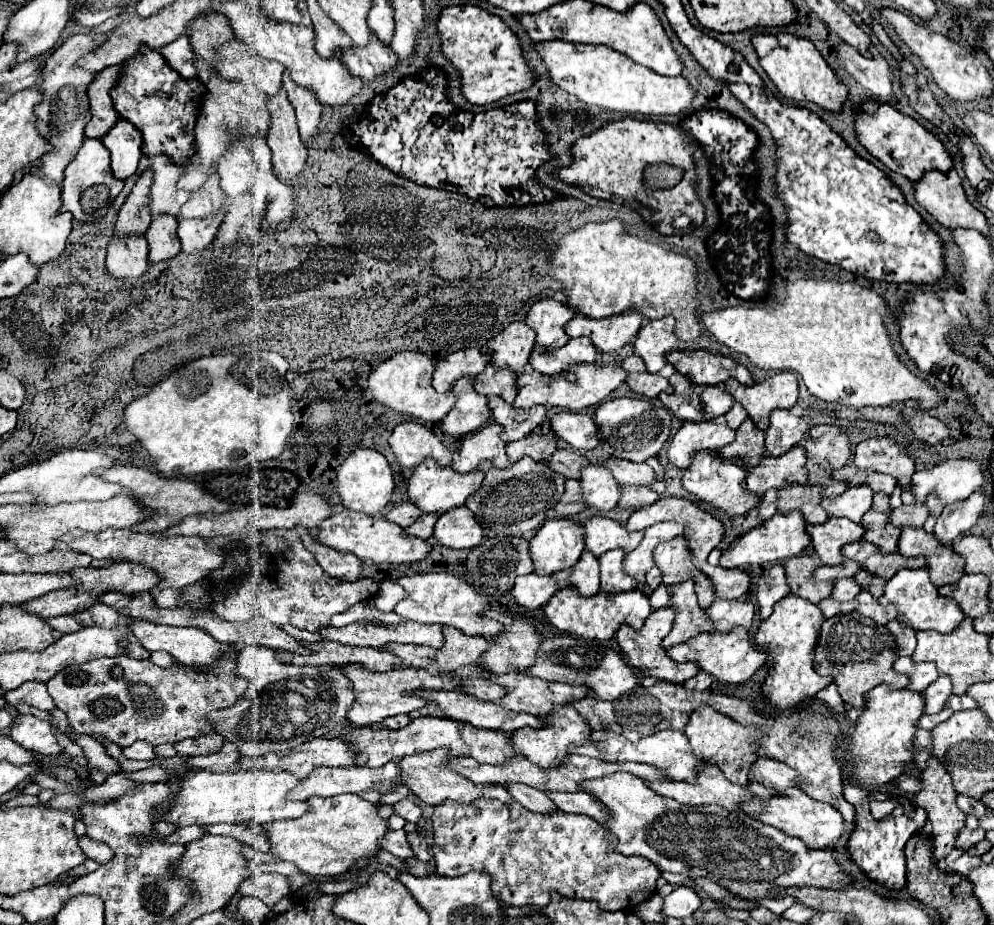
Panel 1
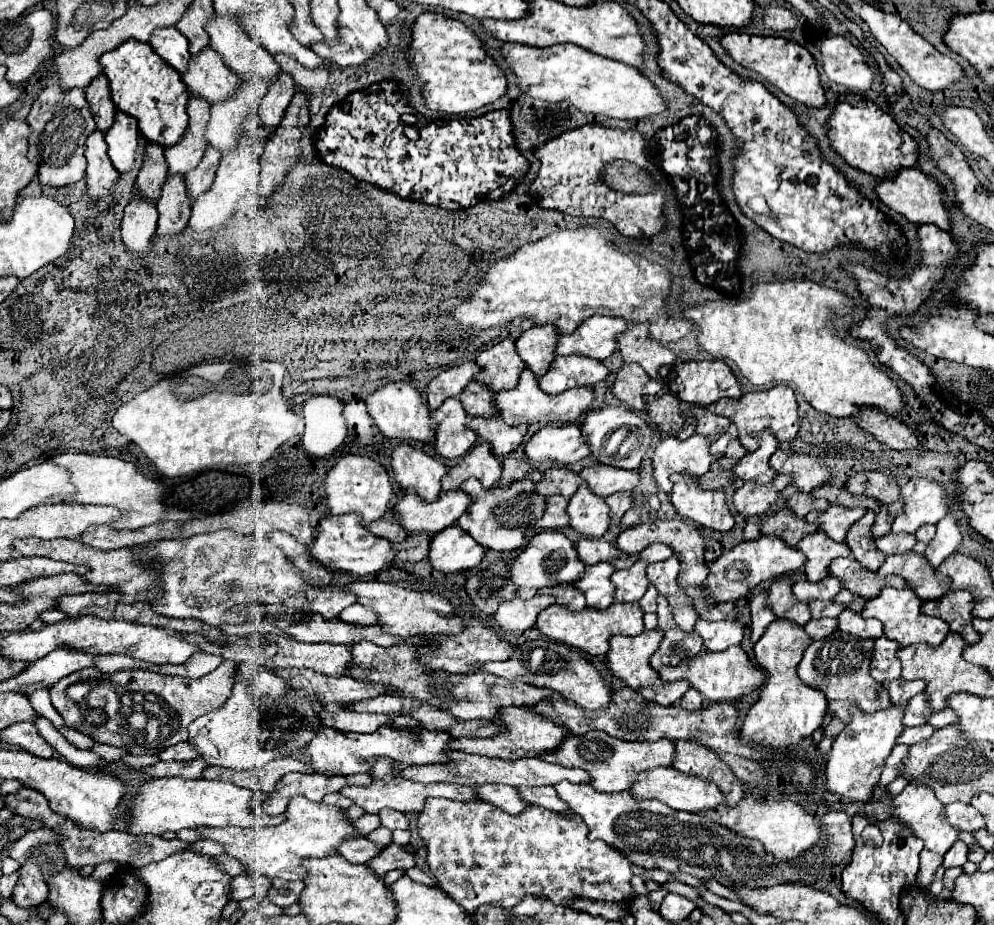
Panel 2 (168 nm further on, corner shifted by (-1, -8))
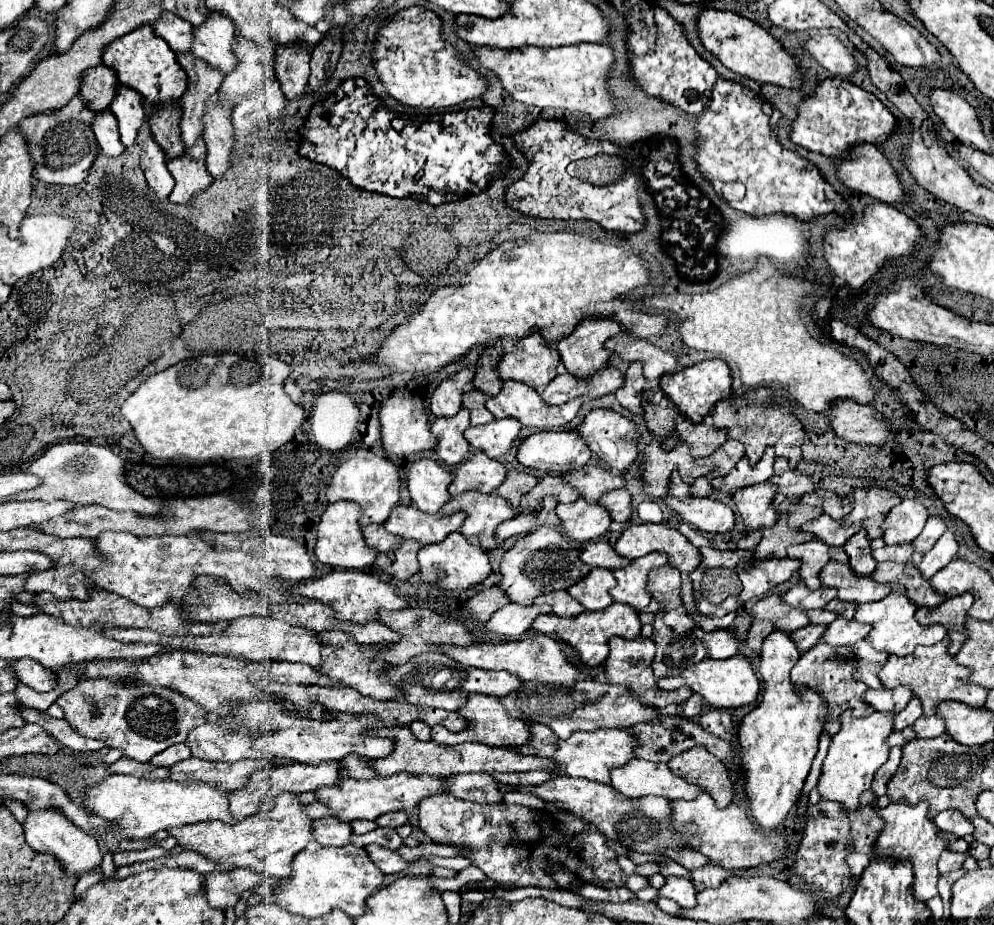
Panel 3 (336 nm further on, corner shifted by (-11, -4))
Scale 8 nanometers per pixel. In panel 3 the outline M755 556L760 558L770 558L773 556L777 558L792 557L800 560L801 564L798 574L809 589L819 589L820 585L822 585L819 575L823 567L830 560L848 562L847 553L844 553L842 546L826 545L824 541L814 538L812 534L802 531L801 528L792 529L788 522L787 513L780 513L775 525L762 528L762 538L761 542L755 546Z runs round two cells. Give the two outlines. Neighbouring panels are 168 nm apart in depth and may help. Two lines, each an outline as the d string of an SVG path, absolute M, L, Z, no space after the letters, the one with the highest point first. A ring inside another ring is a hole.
M780 513L778 521L771 527L762 528L761 542L755 546L755 556L760 558L788 557L787 549L814 539L812 534L799 529L792 529L788 514Z
M817 538L798 545L792 545L787 549L788 557L800 560L798 574L809 589L819 589L821 570L830 560L848 562L847 553L842 546L826 545Z

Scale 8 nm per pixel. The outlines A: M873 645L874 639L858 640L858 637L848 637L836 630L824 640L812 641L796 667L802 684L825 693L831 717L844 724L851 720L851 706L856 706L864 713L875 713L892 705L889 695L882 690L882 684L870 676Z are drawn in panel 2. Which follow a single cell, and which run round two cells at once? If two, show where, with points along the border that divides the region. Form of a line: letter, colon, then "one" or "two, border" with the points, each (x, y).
A: one

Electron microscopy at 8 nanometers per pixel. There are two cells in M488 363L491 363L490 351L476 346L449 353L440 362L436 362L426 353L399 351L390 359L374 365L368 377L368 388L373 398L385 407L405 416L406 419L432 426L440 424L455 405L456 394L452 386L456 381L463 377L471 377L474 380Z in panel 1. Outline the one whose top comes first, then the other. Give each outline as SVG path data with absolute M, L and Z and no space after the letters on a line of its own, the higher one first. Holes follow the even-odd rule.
M468 346L468 348L456 350L444 356L437 362L433 375L433 387L438 394L452 390L452 386L463 377L471 377L472 380L480 375L491 363L490 351L483 348Z
M399 351L377 365L368 377L368 388L373 398L406 419L427 425L440 424L443 417L455 405L456 394L453 390L438 394L433 387L433 375L437 362L418 351Z

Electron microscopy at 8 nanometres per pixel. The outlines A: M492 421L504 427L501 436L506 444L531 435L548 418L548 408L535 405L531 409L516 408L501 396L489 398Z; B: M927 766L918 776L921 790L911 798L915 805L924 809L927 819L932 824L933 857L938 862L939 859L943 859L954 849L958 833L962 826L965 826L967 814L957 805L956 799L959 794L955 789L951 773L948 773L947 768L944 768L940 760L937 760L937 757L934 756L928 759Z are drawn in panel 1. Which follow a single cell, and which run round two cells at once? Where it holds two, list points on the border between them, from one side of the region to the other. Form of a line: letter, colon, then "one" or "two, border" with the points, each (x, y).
A: one
B: one

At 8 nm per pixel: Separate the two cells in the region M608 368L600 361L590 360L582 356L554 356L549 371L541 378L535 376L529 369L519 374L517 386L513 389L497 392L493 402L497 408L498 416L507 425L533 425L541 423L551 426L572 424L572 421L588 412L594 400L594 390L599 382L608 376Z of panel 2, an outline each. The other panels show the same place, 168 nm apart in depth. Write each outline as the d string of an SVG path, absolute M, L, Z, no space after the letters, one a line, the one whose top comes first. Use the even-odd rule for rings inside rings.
M554 356L549 371L538 379L541 392L557 396L573 388L593 388L608 376L600 361L582 356Z
M526 368L519 374L519 381L516 387L497 392L493 397L498 416L500 416L501 420L507 425L514 427L524 424L529 426L535 423L541 423L544 424L544 426L572 424L572 421L576 421L579 416L590 410L593 400L593 388L573 388L557 396L546 395L546 393L541 392L538 379L535 379L533 373Z

